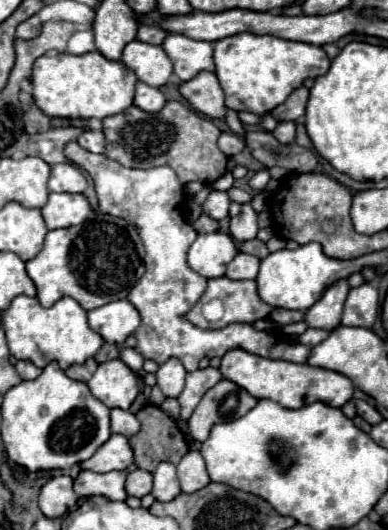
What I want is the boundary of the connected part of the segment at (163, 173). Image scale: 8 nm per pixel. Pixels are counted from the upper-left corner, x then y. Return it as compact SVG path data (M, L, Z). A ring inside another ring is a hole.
M75 141L67 143L65 157L93 177L101 213L127 219L141 231L141 241L147 251L145 255L147 271L127 295L127 299L135 305L135 309L141 315L141 325L135 331L137 353L141 353L145 359L157 361L159 365L165 363L169 357L177 357L187 371L199 369L199 361L203 357L209 359L223 357L231 349L243 349L247 353L267 359L307 363L311 355L311 345L303 345L291 339L287 339L285 343L269 335L267 331L257 331L251 323L231 323L223 329L211 331L199 329L183 319L183 315L199 301L201 293L207 287L207 279L191 271L187 265L187 251L191 243L197 239L197 231L183 213L185 187L171 167L161 165L151 169L129 169L109 159L107 155L95 155L79 147L79 143ZM101 159L103 159L103 177L99 181Z

